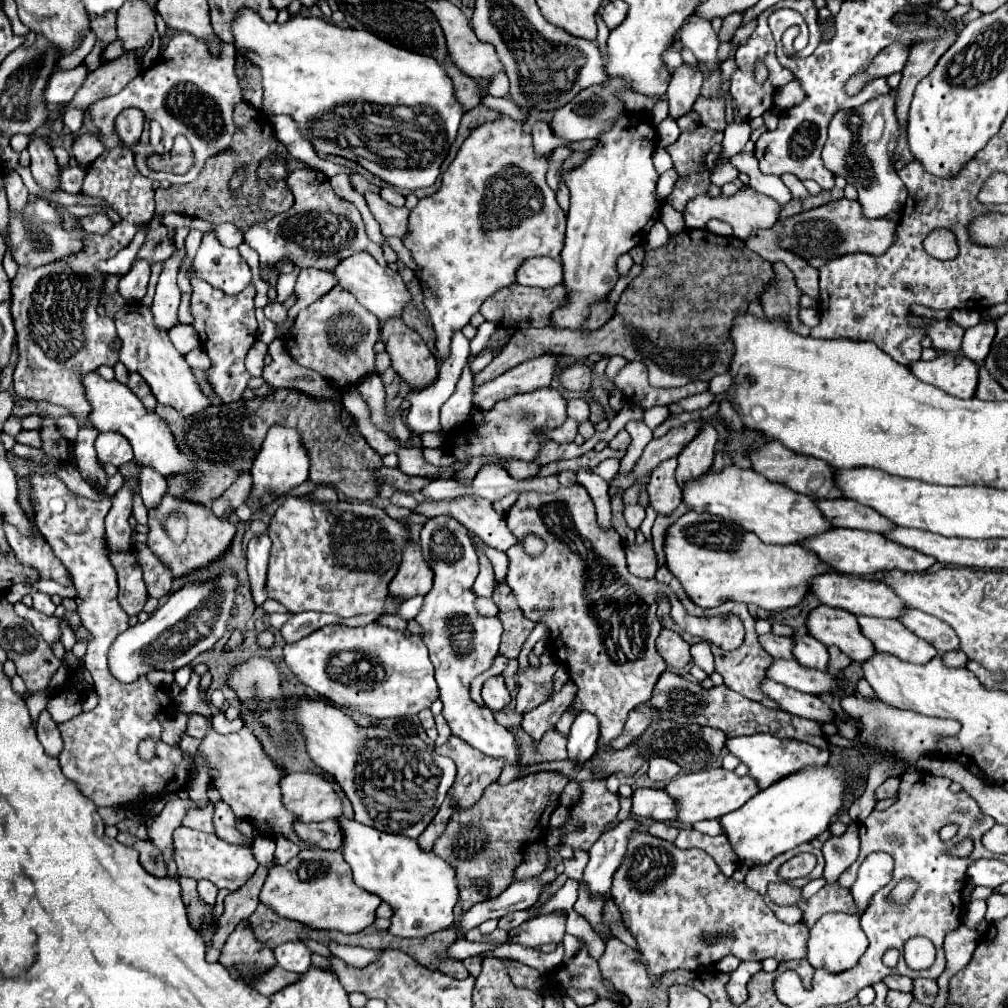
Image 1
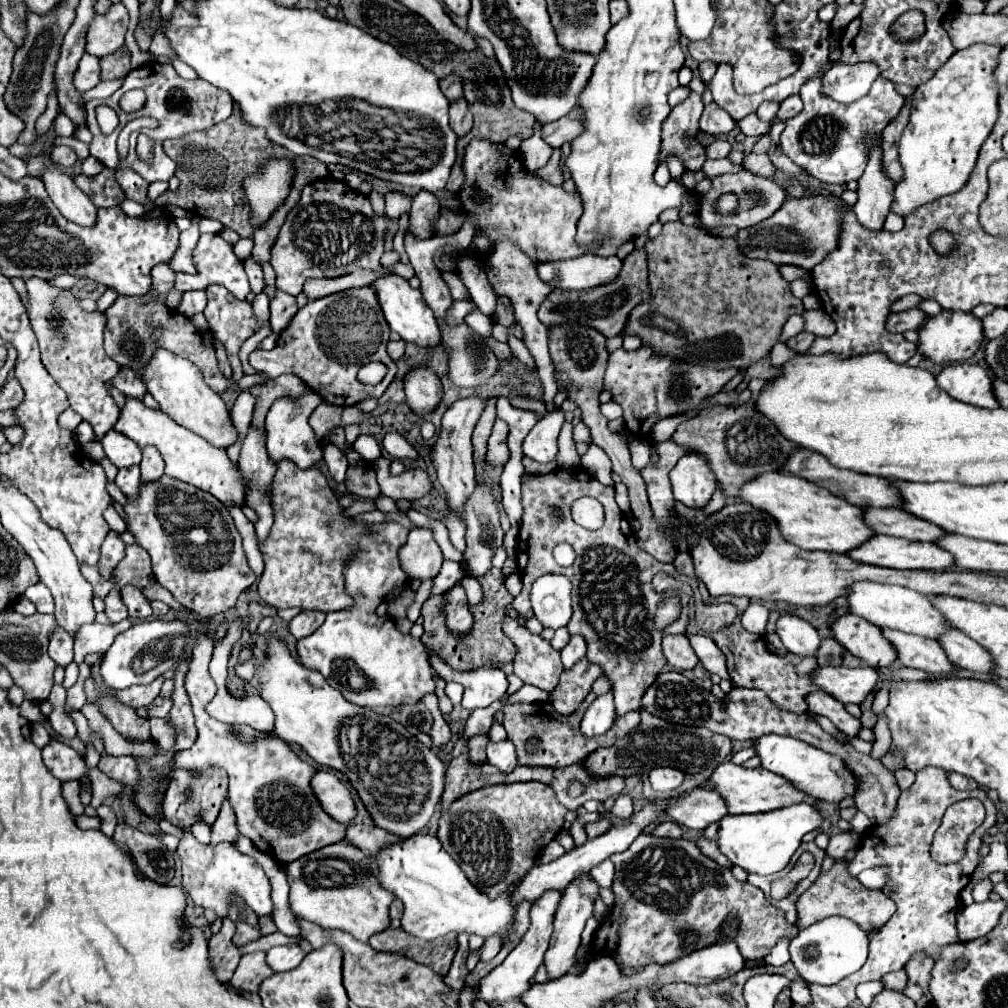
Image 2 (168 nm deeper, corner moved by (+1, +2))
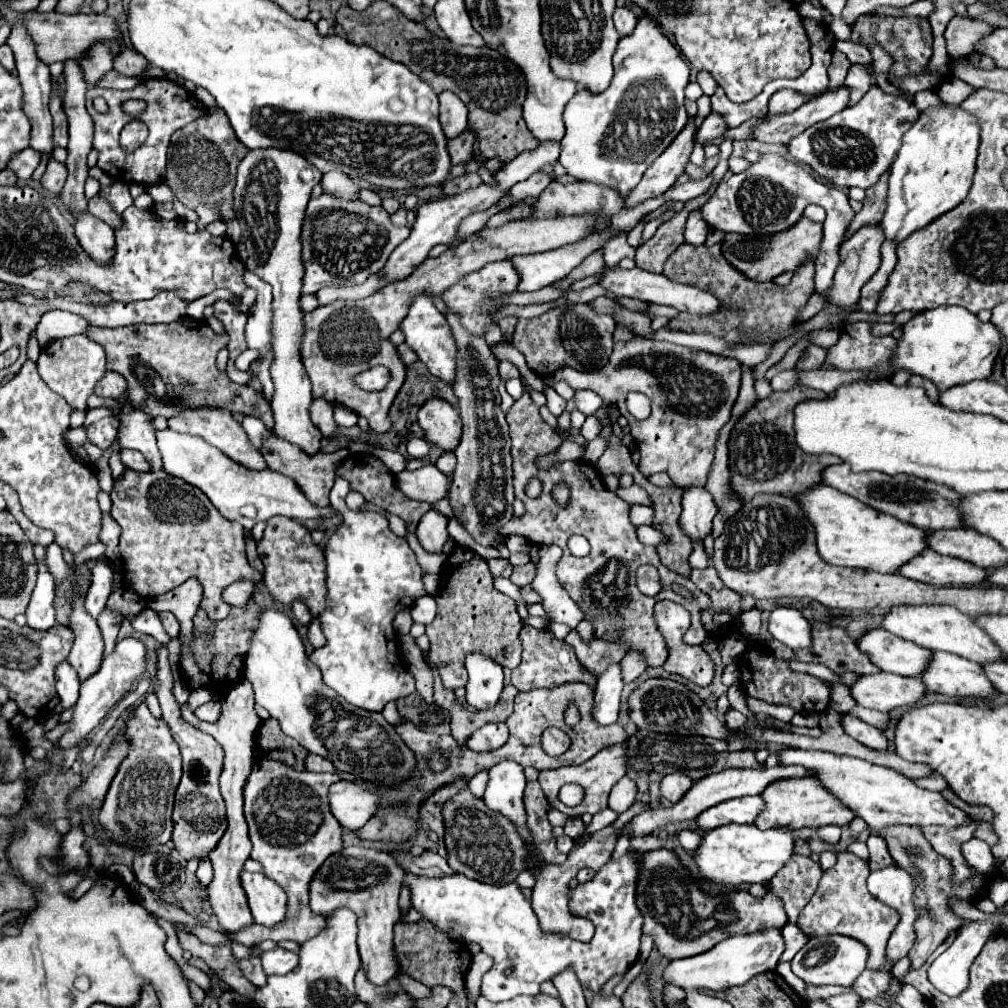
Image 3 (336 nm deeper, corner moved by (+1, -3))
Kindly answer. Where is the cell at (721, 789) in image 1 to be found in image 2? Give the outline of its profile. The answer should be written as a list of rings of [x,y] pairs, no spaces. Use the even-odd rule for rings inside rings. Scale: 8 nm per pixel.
[[[732,762],[720,764],[714,770],[710,782],[716,784],[716,790],[726,798],[728,814],[758,814],[758,812],[770,812],[770,810],[786,808],[790,804],[800,804],[800,802],[808,802],[814,806],[818,802],[818,798],[814,798],[806,792],[800,792],[800,788],[794,788],[794,784],[790,784],[790,780],[786,780],[784,776],[778,776],[778,774],[764,770],[764,768],[746,770],[742,766],[732,764]]]

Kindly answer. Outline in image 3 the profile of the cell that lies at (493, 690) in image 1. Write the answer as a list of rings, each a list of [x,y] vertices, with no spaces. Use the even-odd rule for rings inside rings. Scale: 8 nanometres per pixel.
[[[470,653],[466,657],[468,683],[466,683],[466,703],[468,707],[482,711],[492,709],[502,693],[502,667],[498,667],[488,657]]]

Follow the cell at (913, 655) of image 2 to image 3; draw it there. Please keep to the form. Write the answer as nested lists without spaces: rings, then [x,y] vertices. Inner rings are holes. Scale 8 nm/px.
[[[932,651],[930,663],[920,679],[928,691],[950,697],[990,697],[996,693],[978,663],[946,651]]]

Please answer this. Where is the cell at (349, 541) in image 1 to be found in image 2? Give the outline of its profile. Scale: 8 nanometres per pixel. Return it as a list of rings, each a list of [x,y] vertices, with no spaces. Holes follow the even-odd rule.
[[[282,460],[274,474],[272,484],[272,510],[274,510],[274,524],[270,536],[260,544],[260,552],[264,556],[264,574],[258,580],[258,594],[260,598],[274,606],[274,608],[302,608],[302,610],[320,610],[320,612],[334,612],[352,606],[352,598],[344,592],[344,564],[342,558],[356,548],[356,540],[366,530],[366,524],[356,522],[352,518],[342,516],[342,508],[338,506],[338,498],[334,496],[332,488],[328,486],[326,476],[318,466],[312,468],[298,468],[290,464],[290,460]]]

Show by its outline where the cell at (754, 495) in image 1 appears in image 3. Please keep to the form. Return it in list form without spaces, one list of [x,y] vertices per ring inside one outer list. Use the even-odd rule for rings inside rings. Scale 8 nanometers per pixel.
[[[814,485],[794,495],[792,499],[800,505],[806,519],[814,525],[818,553],[830,565],[894,573],[898,565],[904,565],[906,561],[910,561],[910,557],[916,557],[922,549],[926,549],[926,531],[880,513],[846,493],[838,493],[828,485]]]

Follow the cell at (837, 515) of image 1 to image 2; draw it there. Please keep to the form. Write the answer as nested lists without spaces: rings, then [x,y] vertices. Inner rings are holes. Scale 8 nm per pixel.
[[[866,508],[866,522],[878,532],[886,536],[898,536],[906,540],[918,542],[938,542],[948,536],[936,524],[926,524],[926,520],[918,520],[904,510],[896,508]]]

